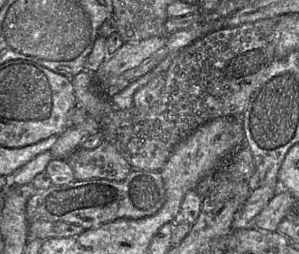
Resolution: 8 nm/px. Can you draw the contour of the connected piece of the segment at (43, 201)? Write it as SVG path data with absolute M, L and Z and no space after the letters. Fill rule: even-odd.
M133 169L123 181L108 179L87 179L73 181L66 185L53 185L43 191L33 191L27 202L26 218L28 225L32 222L62 221L80 225L85 230L118 218L138 219L155 214L165 203L166 191L160 171Z

